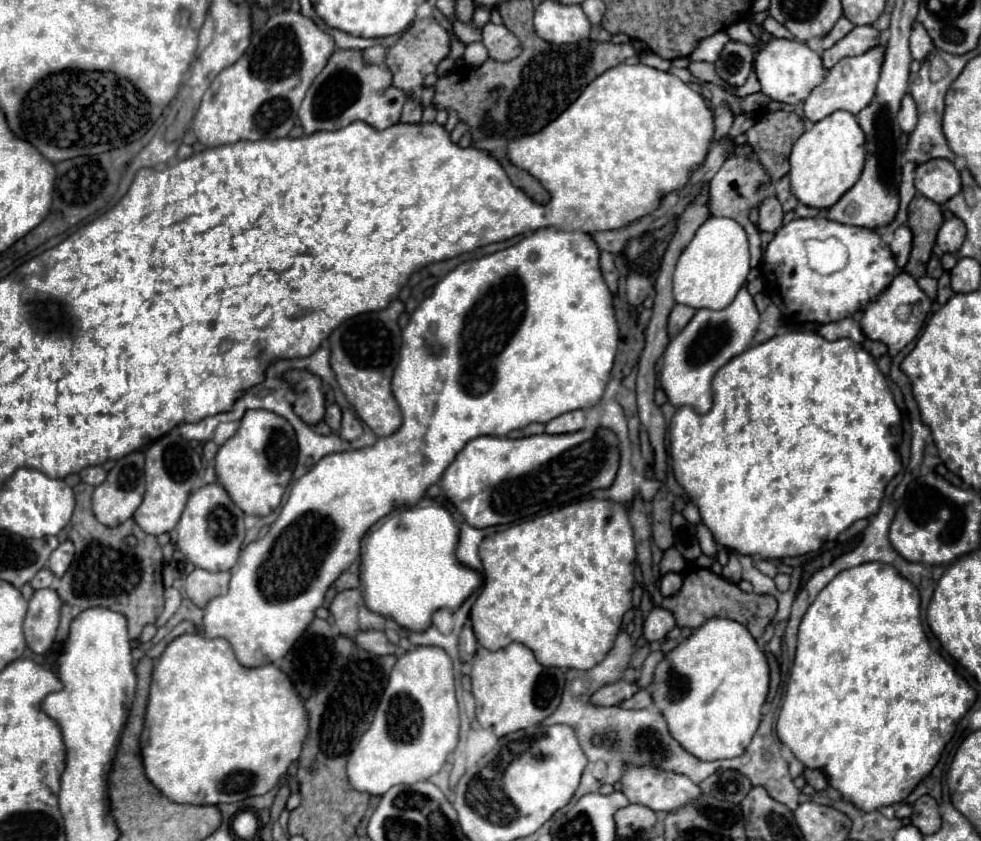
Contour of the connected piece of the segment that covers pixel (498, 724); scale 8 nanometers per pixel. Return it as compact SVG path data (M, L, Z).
M511 643L499 651L479 647L471 667L471 683L473 697L477 701L477 721L481 727L503 737L507 733L539 725L557 709L565 685L565 673L559 667L539 665L529 647Z

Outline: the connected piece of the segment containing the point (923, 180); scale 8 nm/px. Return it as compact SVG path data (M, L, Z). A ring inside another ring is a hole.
M929 159L915 171L915 189L935 203L945 203L961 191L961 177L951 161Z

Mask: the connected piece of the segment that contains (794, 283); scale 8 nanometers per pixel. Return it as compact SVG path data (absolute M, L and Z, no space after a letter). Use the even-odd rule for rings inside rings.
M811 217L811 219L793 219L781 229L777 229L773 241L765 249L765 261L761 263L761 273L765 277L765 291L771 301L783 309L785 315L797 317L797 321L817 321L817 323L831 323L853 313L861 311L881 289L893 281L897 273L897 265L893 261L893 253L883 243L875 229L843 225L831 221L827 217ZM809 239L841 239L849 249L849 263L843 271L833 275L819 275L815 269L807 265L807 251L805 241Z

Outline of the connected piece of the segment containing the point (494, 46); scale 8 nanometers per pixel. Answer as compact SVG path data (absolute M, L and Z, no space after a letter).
M487 23L483 27L483 45L495 61L511 61L521 53L519 39L505 25Z

